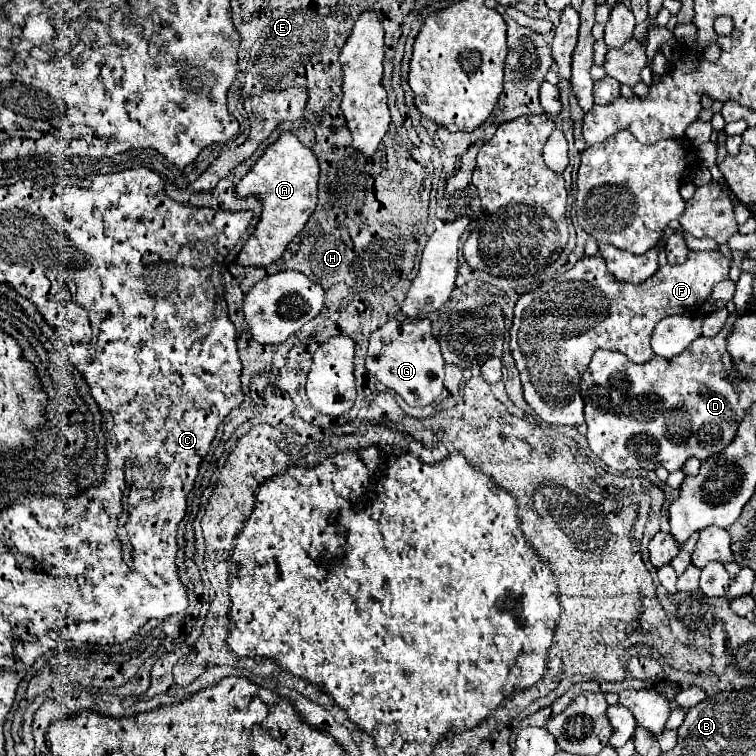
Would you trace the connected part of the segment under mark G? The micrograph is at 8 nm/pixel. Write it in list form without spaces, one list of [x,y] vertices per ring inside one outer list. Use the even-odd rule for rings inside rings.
[[[428,318],[412,322],[390,320],[370,334],[370,346],[364,358],[366,370],[384,386],[398,392],[408,406],[428,406],[444,388],[444,358],[430,328],[432,324]]]

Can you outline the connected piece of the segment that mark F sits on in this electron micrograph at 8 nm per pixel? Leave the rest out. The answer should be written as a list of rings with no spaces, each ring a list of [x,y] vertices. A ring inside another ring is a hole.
[[[718,250],[690,252],[688,260],[680,266],[662,266],[658,272],[642,284],[630,284],[616,280],[600,256],[584,256],[570,270],[552,278],[550,282],[522,294],[514,306],[514,322],[510,328],[510,352],[520,372],[524,400],[530,408],[548,424],[570,424],[578,426],[584,422],[584,400],[578,390],[580,376],[588,370],[590,358],[598,348],[624,352],[632,362],[644,364],[654,352],[650,338],[654,326],[672,314],[692,316],[710,298],[714,284],[728,280],[728,258]]]

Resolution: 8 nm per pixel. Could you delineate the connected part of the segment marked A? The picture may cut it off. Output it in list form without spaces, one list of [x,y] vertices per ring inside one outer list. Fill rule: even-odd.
[[[284,132],[272,146],[266,148],[256,166],[236,184],[238,196],[258,196],[262,202],[260,222],[236,256],[236,264],[268,266],[282,256],[288,242],[302,232],[304,224],[314,212],[318,196],[318,174],[320,168],[316,156],[312,156],[312,150],[304,148],[304,144],[300,144],[300,140],[296,140],[296,136],[290,132]]]

